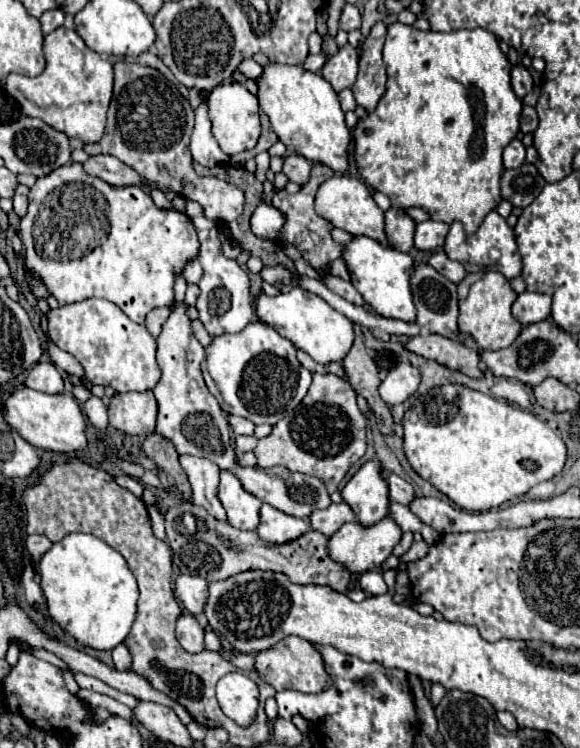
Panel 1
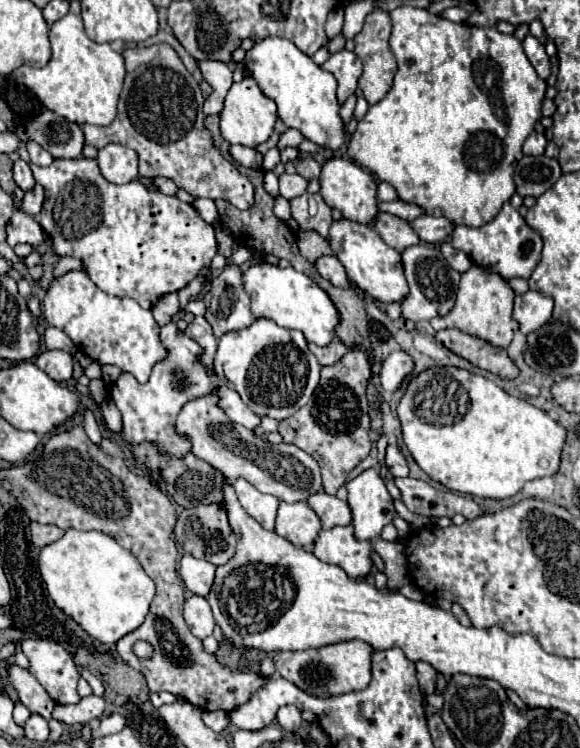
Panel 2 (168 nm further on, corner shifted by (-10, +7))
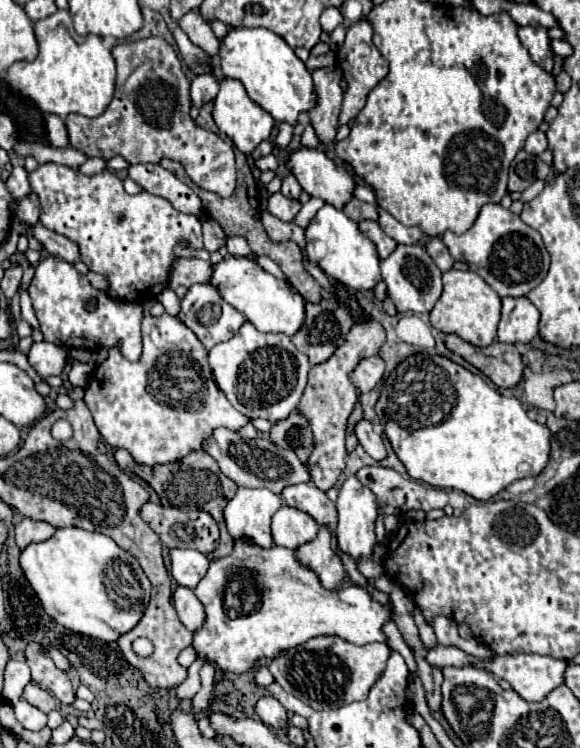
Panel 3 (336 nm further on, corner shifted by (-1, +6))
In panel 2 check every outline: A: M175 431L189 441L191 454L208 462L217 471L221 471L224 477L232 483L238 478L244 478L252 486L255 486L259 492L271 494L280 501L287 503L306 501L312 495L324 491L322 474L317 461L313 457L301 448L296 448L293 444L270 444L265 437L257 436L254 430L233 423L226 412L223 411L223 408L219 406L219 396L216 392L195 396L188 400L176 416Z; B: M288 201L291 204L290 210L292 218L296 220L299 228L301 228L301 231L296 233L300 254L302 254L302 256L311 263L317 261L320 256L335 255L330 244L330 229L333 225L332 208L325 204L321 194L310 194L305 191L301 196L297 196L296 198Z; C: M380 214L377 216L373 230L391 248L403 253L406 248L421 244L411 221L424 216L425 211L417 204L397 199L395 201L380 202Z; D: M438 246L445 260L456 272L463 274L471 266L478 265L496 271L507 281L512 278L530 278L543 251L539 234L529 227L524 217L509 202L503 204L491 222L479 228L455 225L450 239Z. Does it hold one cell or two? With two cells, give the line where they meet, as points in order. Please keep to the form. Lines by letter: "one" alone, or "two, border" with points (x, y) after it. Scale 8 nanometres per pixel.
A: one
B: two, border (301, 231), (312, 229), (329, 241)
C: two, border (380, 212), (388, 211), (410, 221)
D: two, border (449, 240), (455, 247), (461, 249), (474, 264)

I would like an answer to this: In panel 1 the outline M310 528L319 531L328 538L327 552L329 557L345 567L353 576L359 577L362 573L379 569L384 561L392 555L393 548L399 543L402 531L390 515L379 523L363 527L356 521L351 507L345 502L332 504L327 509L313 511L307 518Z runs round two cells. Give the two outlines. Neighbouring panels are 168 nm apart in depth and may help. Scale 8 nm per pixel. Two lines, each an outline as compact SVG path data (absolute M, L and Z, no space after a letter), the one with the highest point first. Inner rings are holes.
M345 502L332 504L327 509L313 511L307 518L310 528L314 531L319 531L326 537L331 537L343 525L356 520L351 507Z
M390 515L369 527L363 527L363 525L354 520L343 525L336 533L328 537L327 552L329 552L329 557L333 561L345 567L353 576L359 577L367 571L379 569L382 563L392 555L393 548L402 537L401 534L402 531L399 525L393 521Z

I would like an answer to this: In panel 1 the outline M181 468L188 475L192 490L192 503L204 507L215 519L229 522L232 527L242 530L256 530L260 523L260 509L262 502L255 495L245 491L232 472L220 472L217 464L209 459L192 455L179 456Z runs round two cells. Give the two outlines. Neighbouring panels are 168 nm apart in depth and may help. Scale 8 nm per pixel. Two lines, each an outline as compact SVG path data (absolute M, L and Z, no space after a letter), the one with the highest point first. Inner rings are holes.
M192 455L179 456L181 468L188 475L192 490L192 503L204 507L215 519L228 522L225 508L218 498L220 470L209 459Z
M220 472L218 498L225 508L227 520L232 527L242 530L256 530L260 523L262 502L255 495L245 491L232 472Z

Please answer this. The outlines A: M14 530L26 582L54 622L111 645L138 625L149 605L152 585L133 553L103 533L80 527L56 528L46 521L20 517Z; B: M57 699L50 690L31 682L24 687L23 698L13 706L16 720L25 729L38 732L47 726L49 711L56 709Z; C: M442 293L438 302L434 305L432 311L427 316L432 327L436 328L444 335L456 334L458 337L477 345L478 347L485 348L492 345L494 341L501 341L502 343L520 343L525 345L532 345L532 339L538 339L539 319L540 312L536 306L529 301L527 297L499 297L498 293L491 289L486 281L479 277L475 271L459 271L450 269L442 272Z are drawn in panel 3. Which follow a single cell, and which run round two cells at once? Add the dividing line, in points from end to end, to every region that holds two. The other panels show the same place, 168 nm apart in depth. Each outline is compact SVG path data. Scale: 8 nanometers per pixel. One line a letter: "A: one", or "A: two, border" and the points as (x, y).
A: two, border (56, 528), (48, 538), (37, 542), (30, 542), (21, 550)
B: two, border (23, 698), (36, 705), (46, 714)
C: two, border (501, 298), (499, 320), (496, 327), (497, 339)

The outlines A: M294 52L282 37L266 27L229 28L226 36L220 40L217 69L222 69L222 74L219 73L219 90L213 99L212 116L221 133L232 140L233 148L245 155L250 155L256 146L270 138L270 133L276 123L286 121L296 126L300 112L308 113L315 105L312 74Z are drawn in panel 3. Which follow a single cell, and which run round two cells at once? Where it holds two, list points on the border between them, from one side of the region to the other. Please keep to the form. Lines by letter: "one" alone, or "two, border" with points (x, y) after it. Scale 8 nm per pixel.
A: two, border (220, 77), (237, 80), (243, 86), (245, 92), (277, 122)

